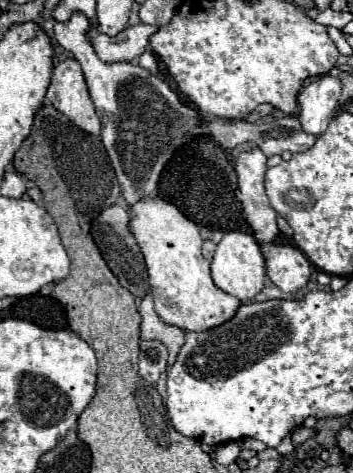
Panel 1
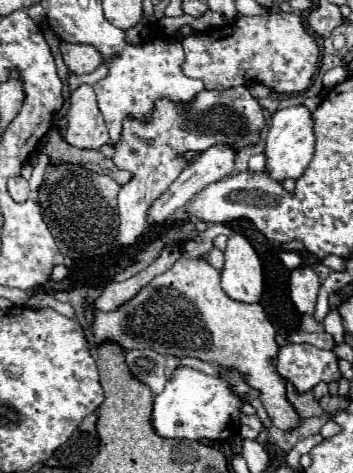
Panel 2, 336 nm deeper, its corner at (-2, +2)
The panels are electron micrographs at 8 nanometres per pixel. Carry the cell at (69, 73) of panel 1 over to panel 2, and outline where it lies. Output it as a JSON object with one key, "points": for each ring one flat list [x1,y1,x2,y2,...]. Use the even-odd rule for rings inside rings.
{"points":[[81,84,71,92,65,140,75,148,101,148,109,144,109,132,89,84]]}

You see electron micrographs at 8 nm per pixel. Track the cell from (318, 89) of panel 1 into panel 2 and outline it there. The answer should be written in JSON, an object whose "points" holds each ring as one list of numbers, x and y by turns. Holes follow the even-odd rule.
{"points":[[291,106,277,110,271,118,269,134,265,140,265,156,267,156,267,172,275,180,285,180,285,178,299,178,305,168,309,166,311,158,315,152,315,122,313,114,307,106]]}

